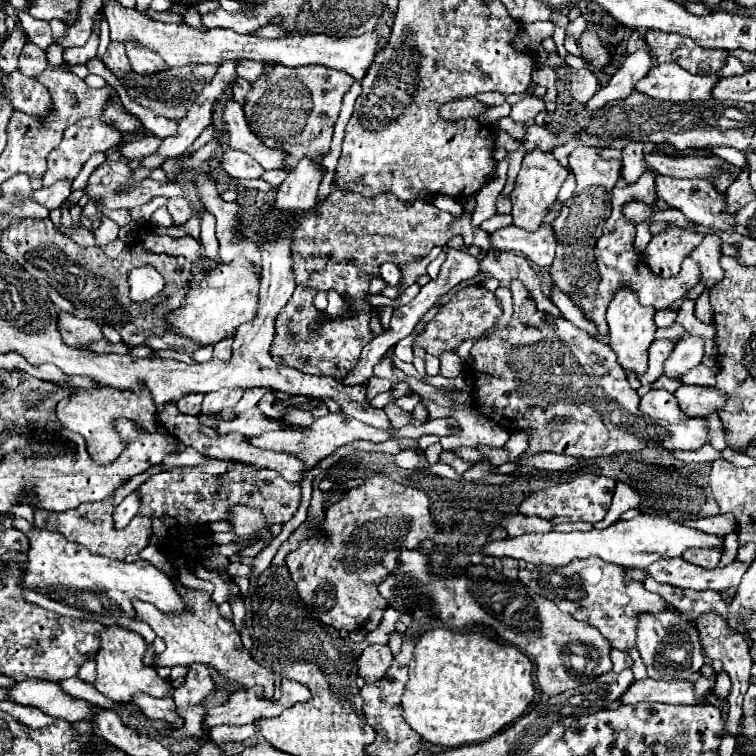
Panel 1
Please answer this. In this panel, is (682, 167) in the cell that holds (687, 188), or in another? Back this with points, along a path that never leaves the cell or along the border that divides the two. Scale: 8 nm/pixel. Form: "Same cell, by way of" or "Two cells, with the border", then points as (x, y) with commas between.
Two cells, with the border (654, 172), (658, 171), (660, 174), (668, 175), (679, 179), (706, 180), (706, 182), (709, 182), (714, 187), (715, 193), (725, 195)

